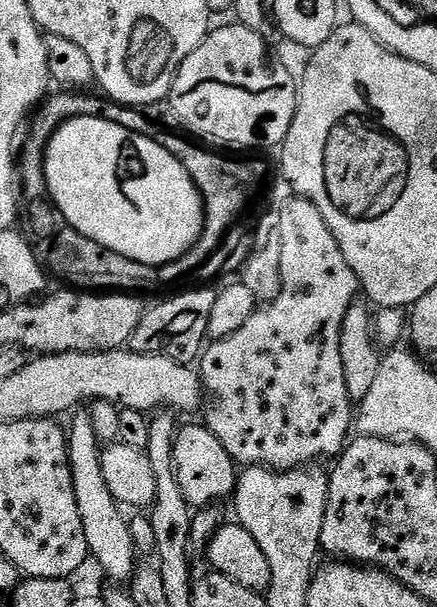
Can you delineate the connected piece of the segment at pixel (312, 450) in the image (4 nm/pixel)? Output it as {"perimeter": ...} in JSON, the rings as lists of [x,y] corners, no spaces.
{"perimeter":[[[294,196],[291,199],[291,202],[284,203],[282,211],[277,211],[276,214],[280,220],[281,237],[280,280],[282,287],[280,292],[274,301],[255,309],[254,314],[248,316],[244,328],[232,332],[232,336],[227,338],[211,341],[200,355],[202,389],[209,395],[208,405],[205,407],[207,410],[204,424],[216,436],[216,440],[224,444],[224,452],[232,456],[235,464],[241,464],[243,467],[265,466],[272,470],[296,470],[317,463],[319,461],[317,458],[337,459],[348,445],[348,439],[352,434],[352,423],[356,418],[348,396],[348,384],[344,384],[344,364],[340,361],[340,328],[344,324],[344,316],[348,308],[355,305],[357,298],[354,297],[359,297],[358,277],[356,272],[352,272],[352,268],[348,268],[348,260],[344,260],[344,252],[340,252],[340,244],[336,244],[336,236],[332,236],[332,228],[328,228],[328,224],[324,224],[324,216],[320,216],[320,208],[316,208],[316,204],[312,204],[306,198]]]}

